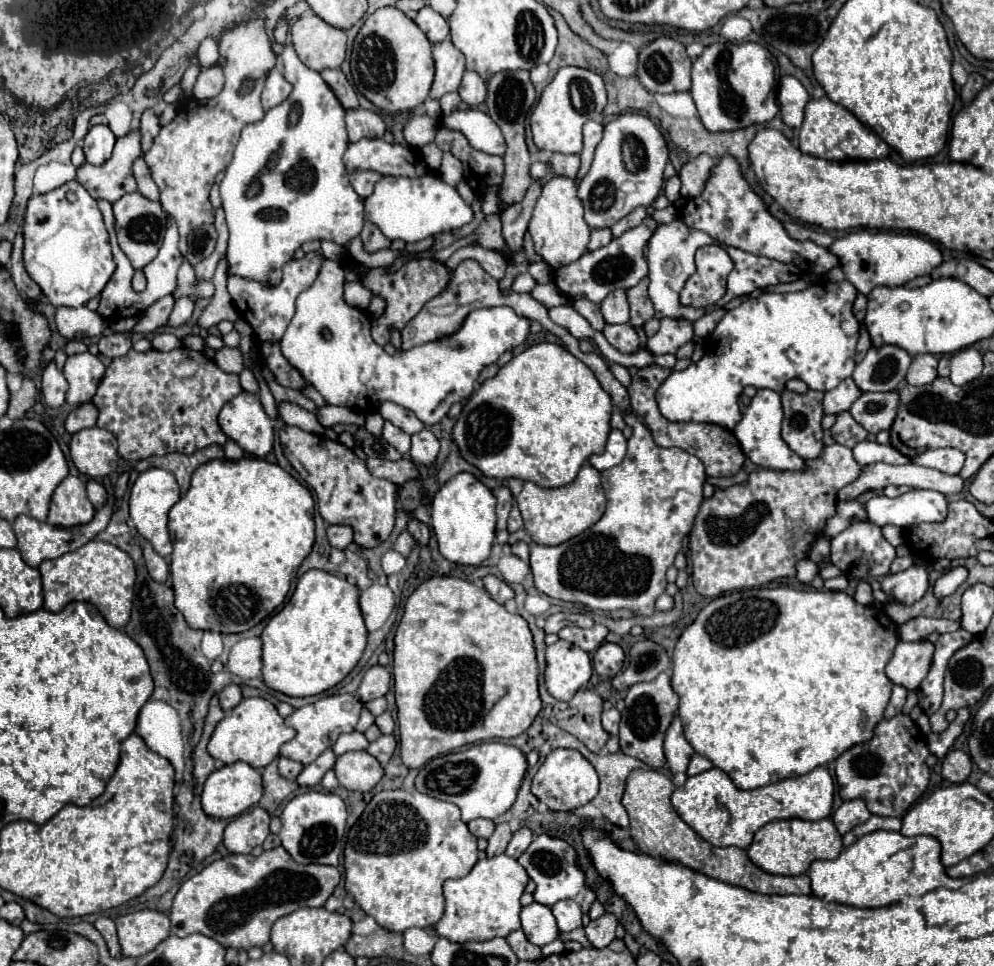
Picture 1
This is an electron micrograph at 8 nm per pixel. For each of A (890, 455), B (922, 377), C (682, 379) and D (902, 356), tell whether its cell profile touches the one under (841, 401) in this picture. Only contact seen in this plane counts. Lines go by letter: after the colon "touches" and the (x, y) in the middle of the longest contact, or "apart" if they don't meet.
A: apart
B: apart
C: touches (837, 384)
D: touches (857, 384)

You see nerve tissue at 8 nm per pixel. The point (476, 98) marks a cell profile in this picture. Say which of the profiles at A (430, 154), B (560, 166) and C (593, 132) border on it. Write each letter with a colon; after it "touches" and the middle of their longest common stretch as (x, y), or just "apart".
A: apart
B: apart
C: apart

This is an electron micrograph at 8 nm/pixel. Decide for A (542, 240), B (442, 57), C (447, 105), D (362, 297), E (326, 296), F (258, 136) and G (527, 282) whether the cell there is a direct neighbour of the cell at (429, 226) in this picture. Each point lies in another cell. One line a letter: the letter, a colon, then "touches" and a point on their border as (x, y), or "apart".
A: apart
B: apart
C: apart
D: apart
E: apart
F: touches (362, 210)
G: apart

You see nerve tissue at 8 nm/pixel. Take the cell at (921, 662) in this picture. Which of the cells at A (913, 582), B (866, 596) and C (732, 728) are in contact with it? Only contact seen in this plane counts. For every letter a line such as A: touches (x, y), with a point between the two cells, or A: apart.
A: apart
B: apart
C: touches (887, 664)

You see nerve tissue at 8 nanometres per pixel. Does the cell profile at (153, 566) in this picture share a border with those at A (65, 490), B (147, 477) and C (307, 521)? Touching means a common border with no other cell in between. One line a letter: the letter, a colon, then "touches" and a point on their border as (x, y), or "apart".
A: apart
B: touches (154, 549)
C: touches (169, 570)

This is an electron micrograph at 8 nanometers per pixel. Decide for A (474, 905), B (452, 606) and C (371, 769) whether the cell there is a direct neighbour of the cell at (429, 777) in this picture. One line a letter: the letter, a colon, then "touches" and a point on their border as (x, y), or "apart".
A: apart
B: touches (462, 748)
C: apart

